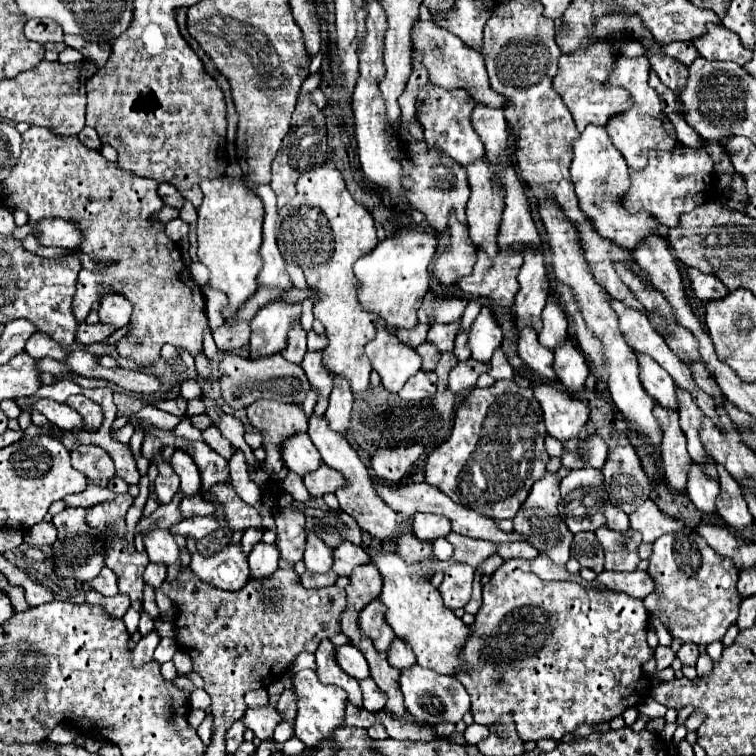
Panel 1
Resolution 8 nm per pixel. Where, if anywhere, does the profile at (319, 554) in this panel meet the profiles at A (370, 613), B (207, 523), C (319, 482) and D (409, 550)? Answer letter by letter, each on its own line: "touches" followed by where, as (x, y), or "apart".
A: apart
B: apart
C: apart
D: apart

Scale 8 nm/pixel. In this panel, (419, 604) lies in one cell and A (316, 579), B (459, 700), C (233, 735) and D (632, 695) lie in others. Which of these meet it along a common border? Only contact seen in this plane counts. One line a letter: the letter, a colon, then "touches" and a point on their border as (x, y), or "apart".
A: apart
B: touches (434, 670)
C: apart
D: touches (460, 649)

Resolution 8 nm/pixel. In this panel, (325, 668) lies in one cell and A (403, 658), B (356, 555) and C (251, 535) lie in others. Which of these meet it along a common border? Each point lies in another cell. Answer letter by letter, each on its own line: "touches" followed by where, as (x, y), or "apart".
A: apart
B: apart
C: apart

